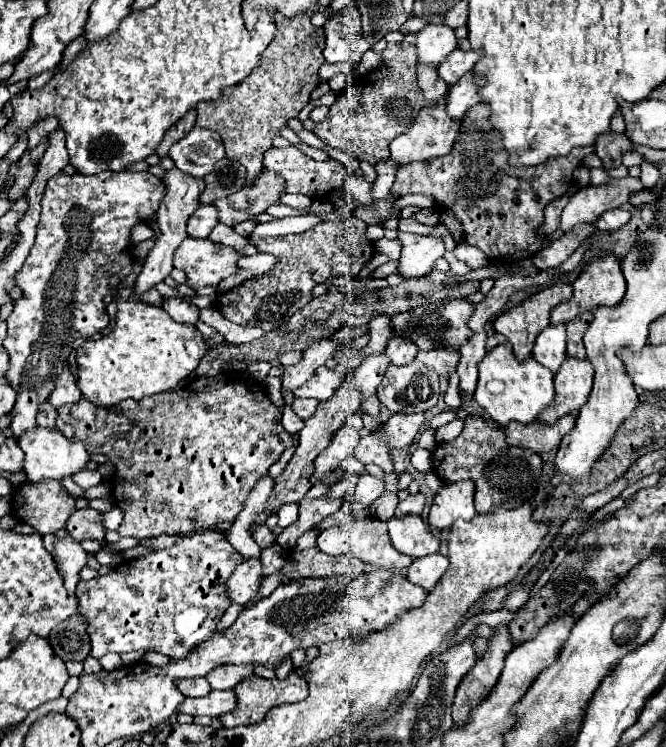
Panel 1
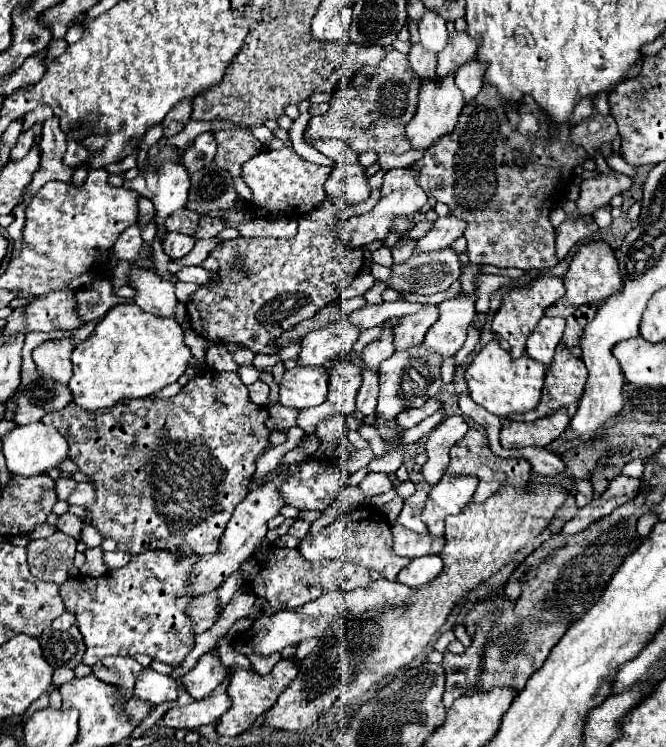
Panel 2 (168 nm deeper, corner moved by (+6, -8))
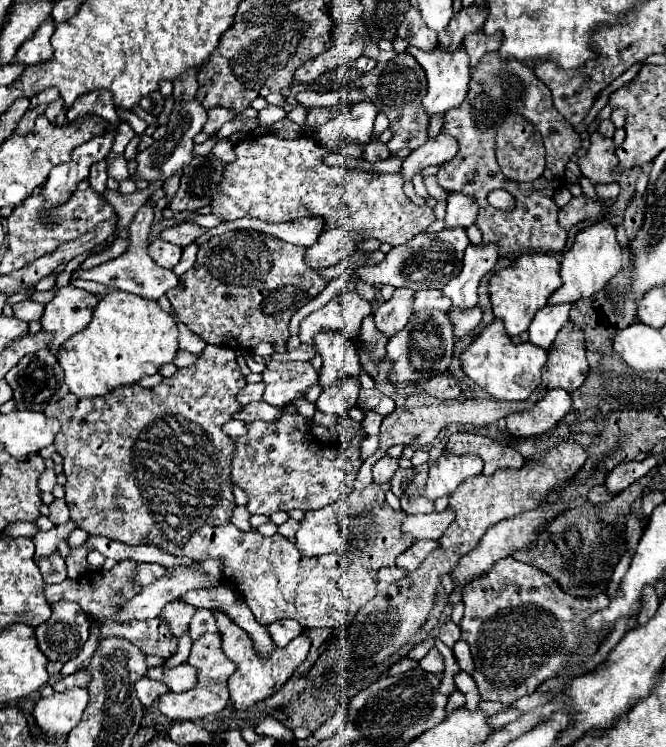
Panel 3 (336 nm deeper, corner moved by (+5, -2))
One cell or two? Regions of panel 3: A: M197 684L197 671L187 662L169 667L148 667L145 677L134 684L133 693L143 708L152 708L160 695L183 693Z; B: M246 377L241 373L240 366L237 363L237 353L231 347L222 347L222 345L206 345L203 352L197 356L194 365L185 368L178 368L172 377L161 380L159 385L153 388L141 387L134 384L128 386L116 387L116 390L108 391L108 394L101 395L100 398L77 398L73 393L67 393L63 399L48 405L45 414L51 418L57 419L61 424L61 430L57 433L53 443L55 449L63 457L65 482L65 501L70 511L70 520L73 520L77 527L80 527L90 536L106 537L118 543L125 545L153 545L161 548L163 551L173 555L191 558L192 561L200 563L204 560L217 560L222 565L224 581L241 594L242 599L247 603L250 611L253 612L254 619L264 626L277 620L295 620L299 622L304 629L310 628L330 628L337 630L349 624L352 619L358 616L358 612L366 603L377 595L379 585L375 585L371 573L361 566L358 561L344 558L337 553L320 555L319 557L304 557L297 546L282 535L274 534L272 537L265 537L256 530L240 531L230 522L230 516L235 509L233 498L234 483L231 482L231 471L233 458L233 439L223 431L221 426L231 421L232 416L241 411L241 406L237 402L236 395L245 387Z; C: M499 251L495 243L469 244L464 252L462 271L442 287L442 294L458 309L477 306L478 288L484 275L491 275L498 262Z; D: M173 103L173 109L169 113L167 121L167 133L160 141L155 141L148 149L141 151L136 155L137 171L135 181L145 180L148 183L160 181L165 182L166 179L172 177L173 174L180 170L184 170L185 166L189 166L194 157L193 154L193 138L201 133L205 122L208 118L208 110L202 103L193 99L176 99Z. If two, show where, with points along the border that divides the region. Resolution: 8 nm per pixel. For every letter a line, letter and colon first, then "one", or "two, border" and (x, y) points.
A: two, border (145, 677), (148, 676), (161, 681), (169, 691)
B: one
C: one
D: one

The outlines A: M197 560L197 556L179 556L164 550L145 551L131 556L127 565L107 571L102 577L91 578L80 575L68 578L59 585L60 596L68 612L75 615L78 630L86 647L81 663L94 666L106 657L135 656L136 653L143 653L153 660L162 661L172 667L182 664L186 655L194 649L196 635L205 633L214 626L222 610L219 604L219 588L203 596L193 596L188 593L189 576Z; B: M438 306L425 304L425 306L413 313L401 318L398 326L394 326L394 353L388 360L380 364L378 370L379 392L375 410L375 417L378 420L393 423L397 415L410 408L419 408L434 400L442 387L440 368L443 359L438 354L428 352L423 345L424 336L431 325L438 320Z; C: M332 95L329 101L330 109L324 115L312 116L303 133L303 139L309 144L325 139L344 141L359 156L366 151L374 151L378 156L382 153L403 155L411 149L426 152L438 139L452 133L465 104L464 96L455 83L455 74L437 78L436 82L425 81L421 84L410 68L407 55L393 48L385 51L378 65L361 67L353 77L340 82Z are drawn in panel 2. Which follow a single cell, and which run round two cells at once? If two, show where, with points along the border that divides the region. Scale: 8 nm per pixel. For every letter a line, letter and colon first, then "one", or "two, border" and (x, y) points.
A: two, border (196, 596), (186, 610), (192, 622), (192, 630), (196, 634)
B: two, border (422, 344), (413, 346), (408, 350), (395, 352)
C: two, border (421, 84), (418, 89), (418, 102), (415, 112), (404, 127), (405, 139), (412, 148)

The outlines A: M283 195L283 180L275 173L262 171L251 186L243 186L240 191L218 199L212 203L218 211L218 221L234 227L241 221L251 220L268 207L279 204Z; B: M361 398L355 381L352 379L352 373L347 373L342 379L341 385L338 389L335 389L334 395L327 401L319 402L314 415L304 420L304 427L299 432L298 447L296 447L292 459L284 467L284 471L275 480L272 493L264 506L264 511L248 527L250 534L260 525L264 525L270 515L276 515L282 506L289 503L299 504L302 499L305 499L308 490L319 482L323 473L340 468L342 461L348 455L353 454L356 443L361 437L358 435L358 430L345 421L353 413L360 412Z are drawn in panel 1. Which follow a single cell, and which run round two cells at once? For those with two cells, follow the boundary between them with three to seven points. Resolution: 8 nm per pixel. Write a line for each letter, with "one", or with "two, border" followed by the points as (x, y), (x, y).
A: one
B: two, border (344, 421), (333, 433), (325, 448), (313, 461), (313, 484)

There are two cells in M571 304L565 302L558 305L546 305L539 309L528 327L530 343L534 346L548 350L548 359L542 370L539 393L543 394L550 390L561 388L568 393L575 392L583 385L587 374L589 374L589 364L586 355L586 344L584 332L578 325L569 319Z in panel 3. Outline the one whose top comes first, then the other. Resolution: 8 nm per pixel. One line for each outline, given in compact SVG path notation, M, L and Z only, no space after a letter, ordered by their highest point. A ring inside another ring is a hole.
M571 304L546 305L539 309L528 327L530 343L548 350L553 344L558 331L569 322Z
M570 320L565 323L558 331L547 355L539 393L543 394L556 388L571 393L583 385L590 367L585 356L584 332L578 325Z

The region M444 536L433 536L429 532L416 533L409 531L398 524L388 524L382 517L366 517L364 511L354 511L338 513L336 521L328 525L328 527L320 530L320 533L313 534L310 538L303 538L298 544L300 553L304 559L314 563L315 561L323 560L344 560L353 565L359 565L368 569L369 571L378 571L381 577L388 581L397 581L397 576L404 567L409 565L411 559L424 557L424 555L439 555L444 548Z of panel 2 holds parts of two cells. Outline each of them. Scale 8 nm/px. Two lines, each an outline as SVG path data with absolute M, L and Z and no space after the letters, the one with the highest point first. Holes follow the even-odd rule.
M364 511L338 513L336 521L328 527L313 534L310 538L303 538L297 547L304 559L314 563L323 560L344 560L353 565L359 565L369 571L378 571L381 577L388 581L397 581L397 576L410 560L394 554L391 524L382 517L366 517Z
M391 524L391 532L394 554L399 557L411 560L424 555L439 555L444 548L444 536L416 533L398 524Z

